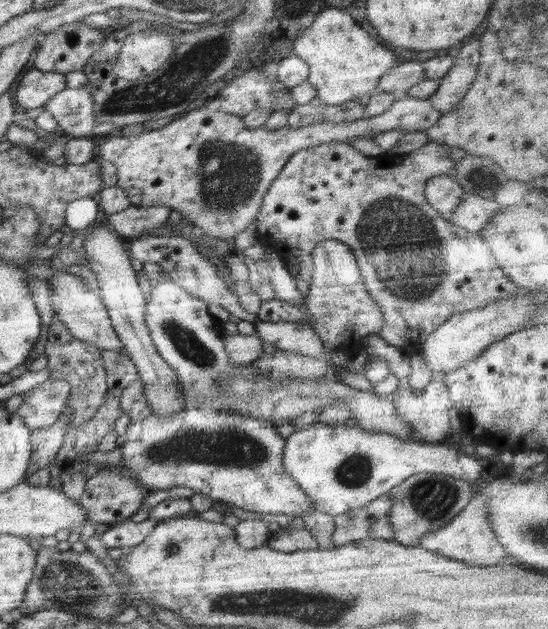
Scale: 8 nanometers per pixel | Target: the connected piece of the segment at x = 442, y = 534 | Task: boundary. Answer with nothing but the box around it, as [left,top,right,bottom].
[422,496,506,566]

